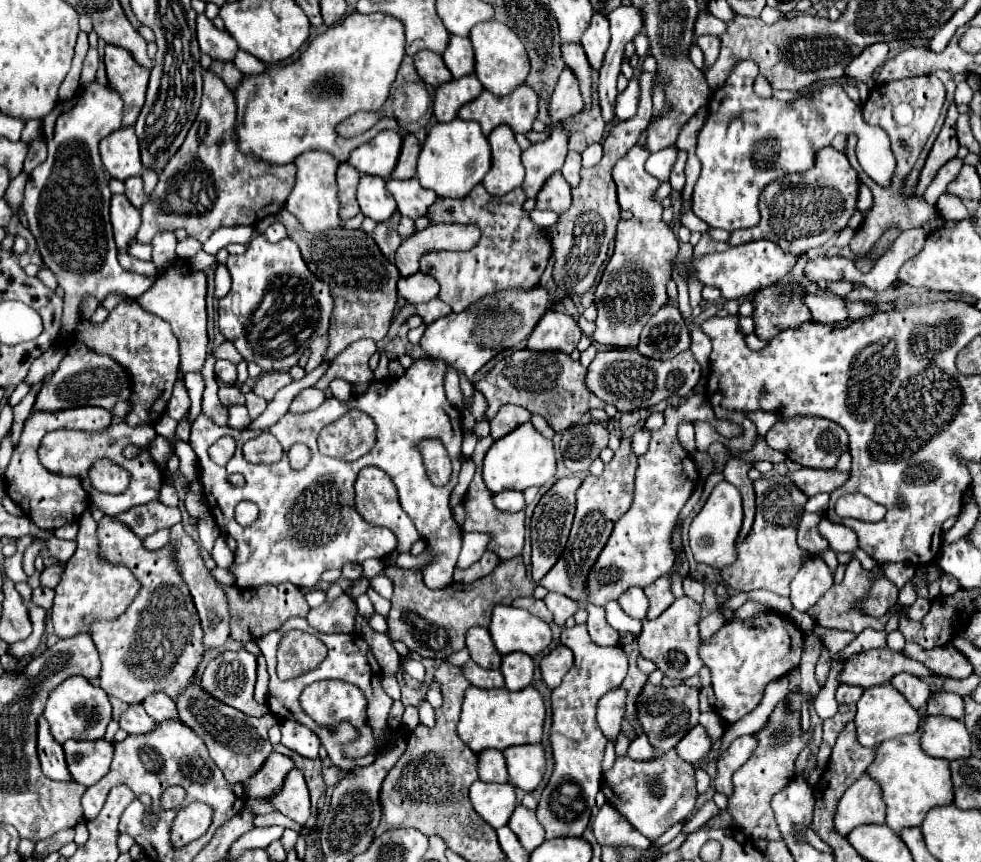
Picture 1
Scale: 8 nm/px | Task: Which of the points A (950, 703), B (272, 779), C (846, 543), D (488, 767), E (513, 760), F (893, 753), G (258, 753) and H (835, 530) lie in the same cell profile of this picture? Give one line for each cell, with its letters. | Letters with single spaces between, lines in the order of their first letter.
A
B
C H
D
E
F
G

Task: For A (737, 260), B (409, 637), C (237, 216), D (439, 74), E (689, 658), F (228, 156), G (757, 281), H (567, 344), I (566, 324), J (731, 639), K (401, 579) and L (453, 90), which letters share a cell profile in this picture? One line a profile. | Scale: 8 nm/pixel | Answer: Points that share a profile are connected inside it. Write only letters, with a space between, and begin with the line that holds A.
A G
B K
C F
D
E
H I
J
L

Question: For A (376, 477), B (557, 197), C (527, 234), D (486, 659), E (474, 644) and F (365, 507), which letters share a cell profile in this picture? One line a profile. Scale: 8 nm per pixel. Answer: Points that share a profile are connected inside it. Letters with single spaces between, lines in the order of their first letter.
A F
B
C
D E

